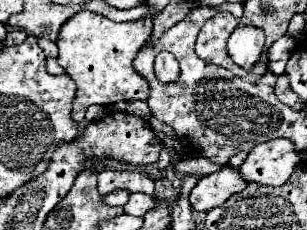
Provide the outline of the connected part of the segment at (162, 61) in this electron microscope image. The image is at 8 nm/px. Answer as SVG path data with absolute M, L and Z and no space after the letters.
M160 53L156 57L156 65L154 65L154 73L158 77L160 83L174 83L180 77L180 67L178 61L170 55L170 53Z

